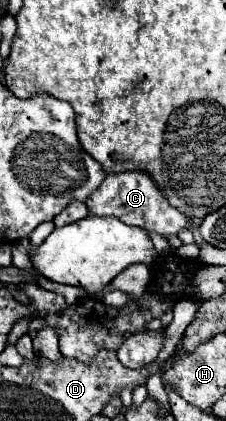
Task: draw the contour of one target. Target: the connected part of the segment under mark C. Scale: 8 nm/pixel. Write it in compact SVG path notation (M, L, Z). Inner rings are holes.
M133 169L133 171L123 171L123 173L109 173L103 183L99 185L97 191L93 191L87 199L87 207L93 215L111 215L121 219L127 225L137 225L145 231L171 237L177 235L183 229L191 227L191 219L169 205L169 201L163 197L163 191L155 185L153 177L145 169Z

